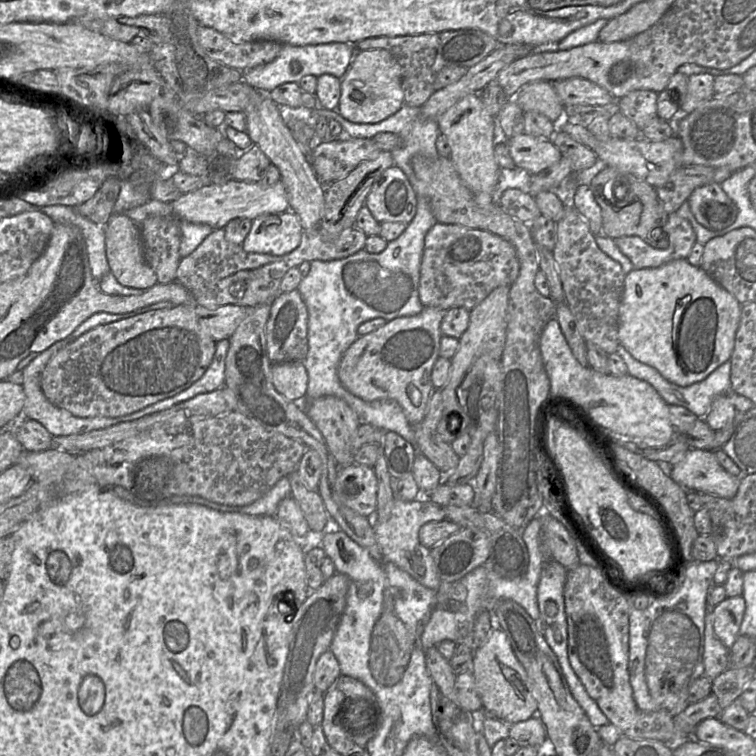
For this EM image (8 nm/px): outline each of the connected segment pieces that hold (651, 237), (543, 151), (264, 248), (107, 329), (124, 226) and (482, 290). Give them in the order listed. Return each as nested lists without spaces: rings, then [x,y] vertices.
[[[646,184],[645,193],[640,196],[641,200],[634,201],[632,198],[636,197],[634,193],[630,193],[629,199],[622,200],[615,204],[614,198],[609,195],[607,191],[594,194],[595,200],[601,208],[602,213],[602,234],[610,239],[617,239],[625,236],[637,236],[644,240],[650,246],[664,250],[669,246],[669,236],[665,231],[665,226],[669,214],[665,211],[663,204],[658,198],[656,189]]]
[[[525,132],[507,139],[507,145],[516,167],[531,175],[541,173],[562,157],[550,139],[538,139]]]
[[[291,209],[265,213],[252,220],[251,229],[241,246],[248,253],[282,256],[299,246],[303,230],[299,217]]]
[[[192,301],[170,309],[148,311],[87,331],[48,361],[40,376],[43,394],[52,404],[77,417],[118,417],[187,389],[211,364],[217,343],[202,330],[195,308],[196,304]]]
[[[121,214],[112,215],[104,226],[106,256],[117,281],[123,286],[142,290],[154,286],[158,282],[157,276],[145,259],[139,224]]]
[[[436,223],[426,234],[420,267],[419,299],[424,307],[442,310],[463,307],[471,311],[494,289],[508,286],[516,281],[520,263],[513,245],[505,239],[485,230],[472,229],[461,225]]]

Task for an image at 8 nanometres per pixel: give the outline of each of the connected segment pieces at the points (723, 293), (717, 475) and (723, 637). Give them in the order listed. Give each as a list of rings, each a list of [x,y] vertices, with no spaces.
[[[687,259],[672,260],[656,268],[634,269],[625,277],[619,311],[619,342],[636,360],[655,368],[666,380],[678,386],[689,386],[704,380],[720,365],[730,361],[735,346],[736,332],[740,323],[741,306],[733,295],[722,288],[703,269],[692,266]]]
[[[690,448],[684,458],[672,465],[670,477],[687,491],[705,492],[733,498],[740,478],[729,474],[718,462],[714,450]]]
[[[742,596],[726,597],[715,607],[711,607],[714,632],[728,649],[739,636],[744,612],[745,600]]]

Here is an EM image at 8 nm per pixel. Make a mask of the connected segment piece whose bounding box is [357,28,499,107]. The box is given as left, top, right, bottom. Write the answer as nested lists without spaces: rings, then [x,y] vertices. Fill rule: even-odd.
[[[471,28],[441,33],[366,38],[357,43],[357,48],[361,51],[371,49],[389,51],[401,66],[404,104],[422,107],[436,91],[434,82],[443,68],[455,66],[470,68],[492,53],[498,45],[498,41],[489,34]]]

